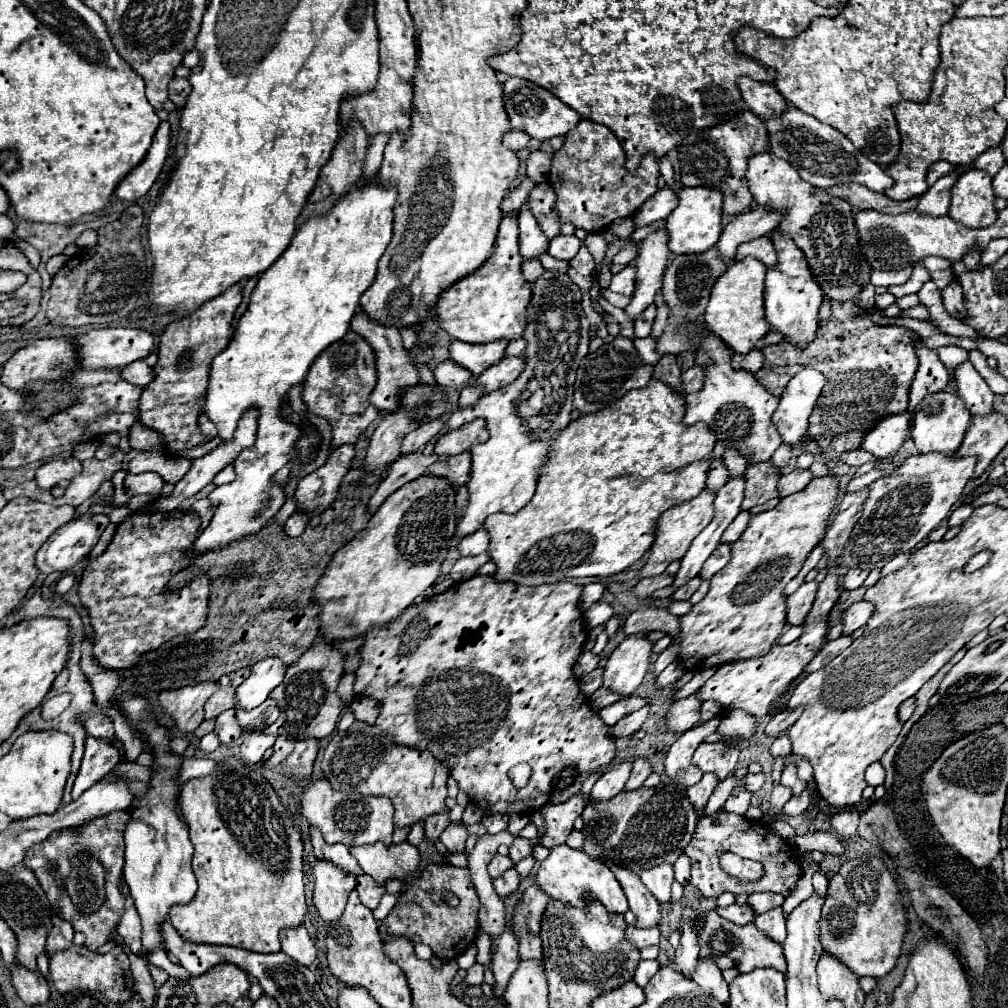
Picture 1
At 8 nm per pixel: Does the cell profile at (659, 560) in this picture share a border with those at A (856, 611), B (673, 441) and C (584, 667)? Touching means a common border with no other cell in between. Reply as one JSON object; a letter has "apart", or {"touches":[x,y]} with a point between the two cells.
{"A":"apart","B":{"touches":[664,512]},"C":"apart"}

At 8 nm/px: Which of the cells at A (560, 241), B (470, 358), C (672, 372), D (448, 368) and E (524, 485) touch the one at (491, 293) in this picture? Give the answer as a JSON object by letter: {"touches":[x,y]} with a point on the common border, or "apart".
{"A":"apart","B":{"touches":[481,343]},"C":"apart","D":"apart","E":{"touches":[526,311]}}

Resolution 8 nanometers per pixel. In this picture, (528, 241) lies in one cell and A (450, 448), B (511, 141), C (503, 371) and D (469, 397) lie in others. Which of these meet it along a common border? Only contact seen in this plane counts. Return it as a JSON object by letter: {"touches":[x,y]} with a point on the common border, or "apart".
{"A":"apart","B":"apart","C":"apart","D":"apart"}

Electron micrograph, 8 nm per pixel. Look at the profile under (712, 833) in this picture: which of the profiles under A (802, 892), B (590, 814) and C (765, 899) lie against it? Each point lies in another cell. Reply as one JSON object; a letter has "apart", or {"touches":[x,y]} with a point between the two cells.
{"A":{"touches":[795,884]},"B":{"touches":[693,835]},"C":{"touches":[769,889]}}

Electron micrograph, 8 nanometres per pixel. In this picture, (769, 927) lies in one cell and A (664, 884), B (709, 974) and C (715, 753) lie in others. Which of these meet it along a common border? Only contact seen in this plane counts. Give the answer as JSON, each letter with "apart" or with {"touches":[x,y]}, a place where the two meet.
{"A":"apart","B":"apart","C":"apart"}

